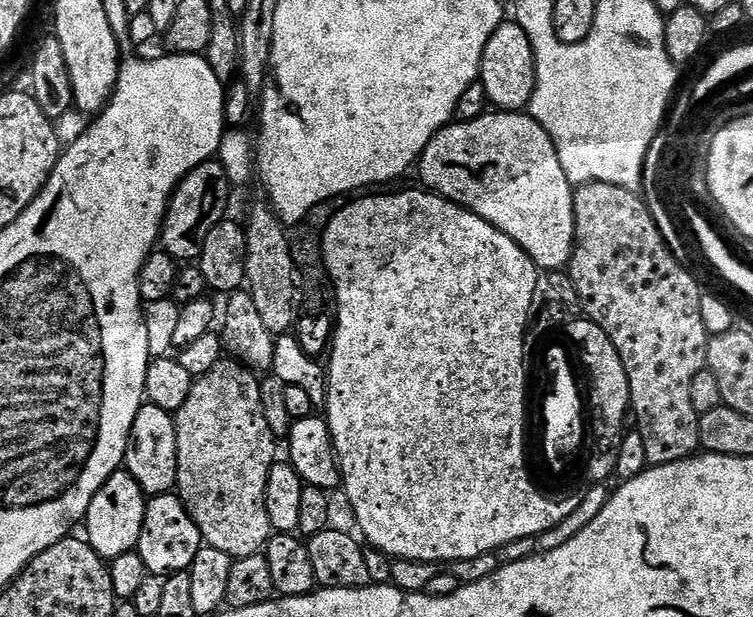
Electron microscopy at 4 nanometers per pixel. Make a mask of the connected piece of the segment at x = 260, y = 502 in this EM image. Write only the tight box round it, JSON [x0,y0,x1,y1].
[174,362,278,558]

